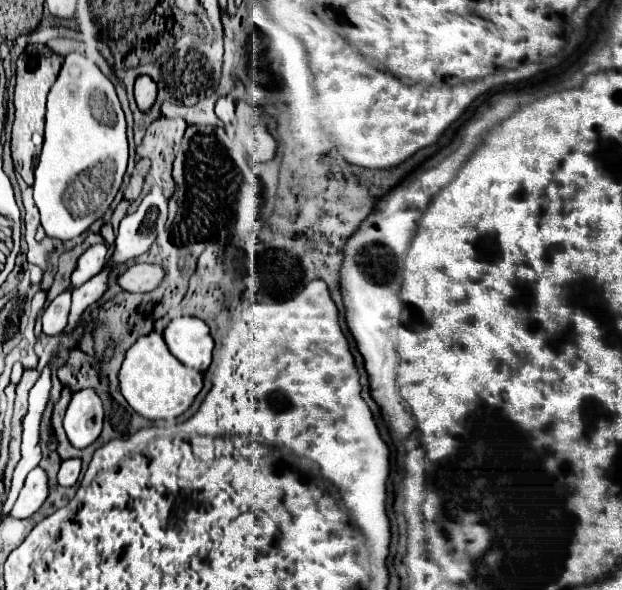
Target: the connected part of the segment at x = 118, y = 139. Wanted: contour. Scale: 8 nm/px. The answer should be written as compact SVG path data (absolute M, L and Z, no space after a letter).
M70 52L48 94L46 134L34 182L34 202L50 238L72 240L86 232L90 224L110 208L92 206L92 198L80 198L80 202L76 202L76 186L72 186L72 182L84 178L92 166L112 166L112 194L116 194L116 186L122 184L128 166L126 118L110 78L104 76L88 56Z

